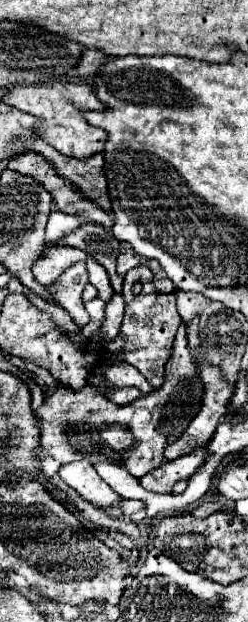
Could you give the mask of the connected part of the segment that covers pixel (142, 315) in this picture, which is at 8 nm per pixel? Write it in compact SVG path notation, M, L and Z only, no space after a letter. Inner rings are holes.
M131 269L125 275L121 295L125 299L125 317L121 325L121 335L127 339L125 361L135 365L135 369L141 371L141 375L149 381L149 385L157 389L163 383L163 367L171 355L171 345L181 325L181 317L175 309L175 293L169 295L157 293L157 289L153 287L153 275L135 275L135 269ZM137 279L143 281L143 291L139 295L133 295L131 285Z

